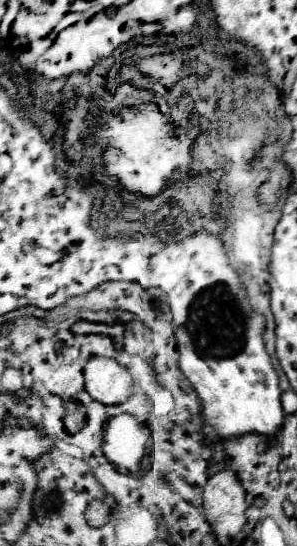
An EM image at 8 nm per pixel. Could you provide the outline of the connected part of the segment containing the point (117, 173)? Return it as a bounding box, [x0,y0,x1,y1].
[89,103,201,197]

